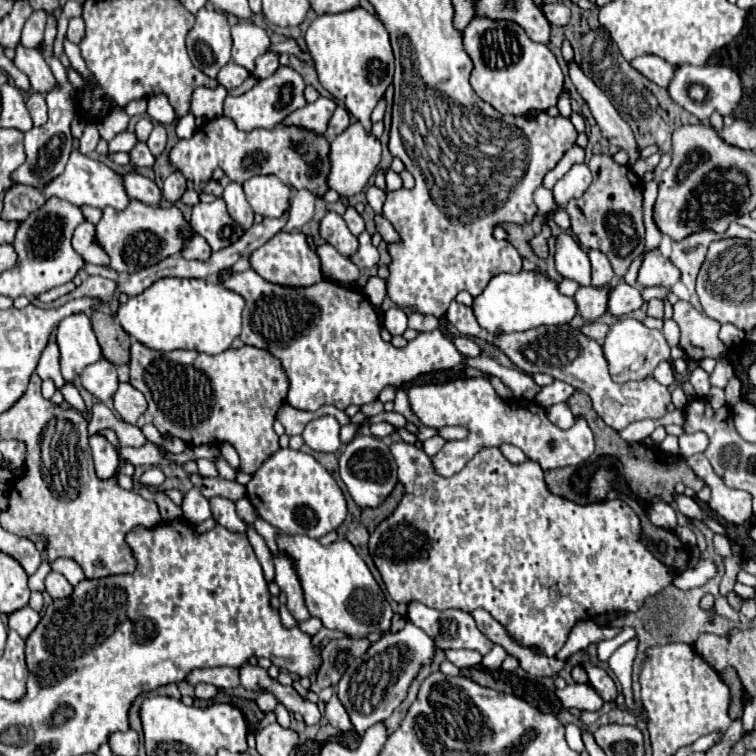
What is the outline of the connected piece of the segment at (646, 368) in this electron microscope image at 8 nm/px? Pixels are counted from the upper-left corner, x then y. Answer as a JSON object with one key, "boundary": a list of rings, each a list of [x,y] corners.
{"boundary":[[[620,319],[610,327],[610,333],[602,345],[604,357],[608,359],[610,375],[616,383],[626,381],[642,381],[648,375],[652,375],[654,367],[660,361],[670,361],[670,347],[658,329],[648,329],[636,319]]]}

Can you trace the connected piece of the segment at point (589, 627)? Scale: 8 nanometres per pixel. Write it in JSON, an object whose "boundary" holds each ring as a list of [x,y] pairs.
{"boundary":[[[584,619],[584,621],[578,621],[570,635],[568,635],[568,641],[566,645],[560,649],[560,653],[556,655],[558,659],[568,659],[570,655],[574,655],[576,651],[580,649],[586,649],[588,645],[592,643],[600,643],[600,641],[606,641],[606,639],[612,639],[620,633],[622,629],[620,627],[614,627],[614,625],[596,625],[592,619]]]}

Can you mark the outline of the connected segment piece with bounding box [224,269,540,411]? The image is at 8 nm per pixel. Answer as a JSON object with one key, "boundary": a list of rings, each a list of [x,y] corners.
{"boundary":[[[248,269],[228,277],[224,287],[242,295],[246,301],[240,339],[246,345],[268,347],[282,361],[290,379],[286,403],[296,409],[318,411],[322,405],[346,409],[348,405],[372,403],[384,387],[400,387],[418,375],[452,369],[462,361],[502,379],[520,400],[532,401],[540,391],[534,379],[520,369],[506,369],[486,355],[464,359],[452,347],[452,341],[444,339],[440,329],[424,331],[408,347],[396,349],[392,343],[380,339],[380,321],[368,297],[334,281],[320,281],[316,287],[292,291],[290,287],[276,287]]]}

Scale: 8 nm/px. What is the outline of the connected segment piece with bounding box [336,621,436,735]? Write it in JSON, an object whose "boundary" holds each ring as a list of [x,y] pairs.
{"boundary":[[[406,623],[400,631],[382,633],[378,641],[374,641],[368,651],[354,659],[340,683],[336,685],[336,693],[344,709],[348,711],[354,729],[362,735],[368,727],[378,721],[384,721],[392,715],[392,711],[406,699],[412,681],[418,677],[422,667],[430,665],[436,653],[436,643],[414,623]]]}

